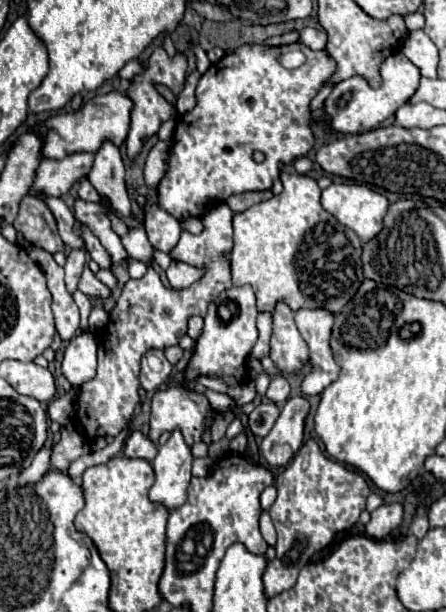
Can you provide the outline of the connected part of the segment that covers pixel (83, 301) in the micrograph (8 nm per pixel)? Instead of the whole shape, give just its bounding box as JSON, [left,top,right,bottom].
[72,290,93,332]

